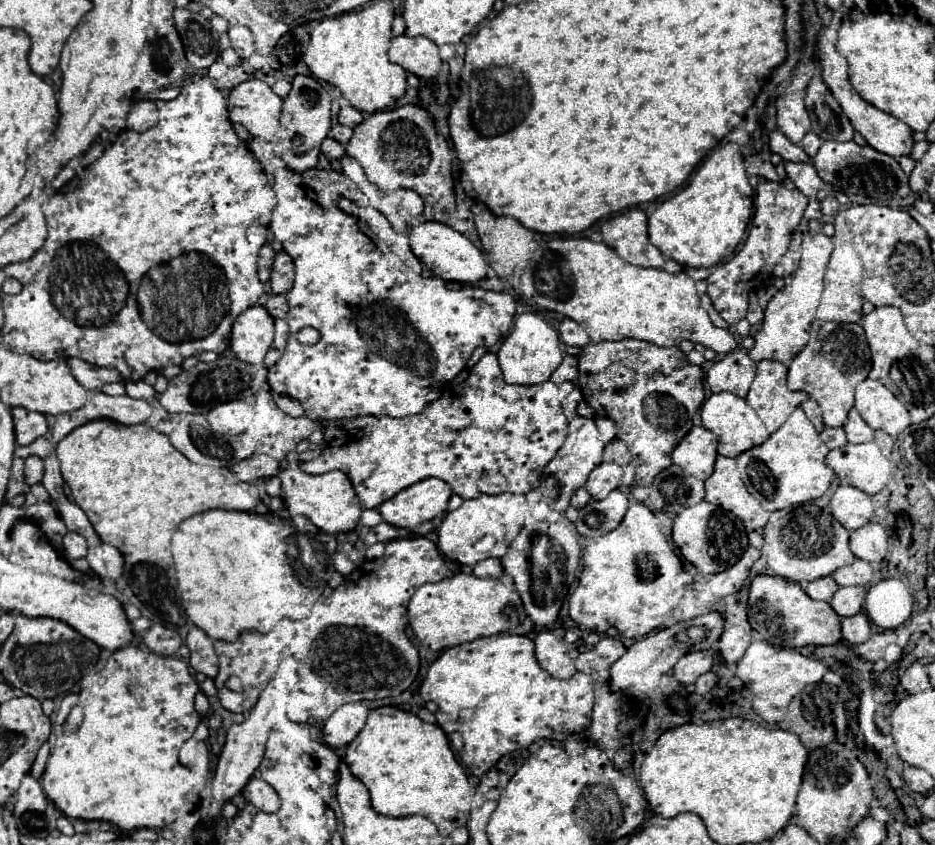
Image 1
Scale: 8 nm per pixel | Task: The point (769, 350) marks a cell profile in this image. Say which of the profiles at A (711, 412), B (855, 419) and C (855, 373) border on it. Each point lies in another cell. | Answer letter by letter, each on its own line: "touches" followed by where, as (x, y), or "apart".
A: apart
B: apart
C: touches (807, 340)

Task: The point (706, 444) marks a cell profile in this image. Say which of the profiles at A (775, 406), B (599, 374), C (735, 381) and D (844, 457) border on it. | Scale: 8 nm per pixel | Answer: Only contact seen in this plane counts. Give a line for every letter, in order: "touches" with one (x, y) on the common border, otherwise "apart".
A: apart
B: touches (677, 442)
C: apart
D: apart

